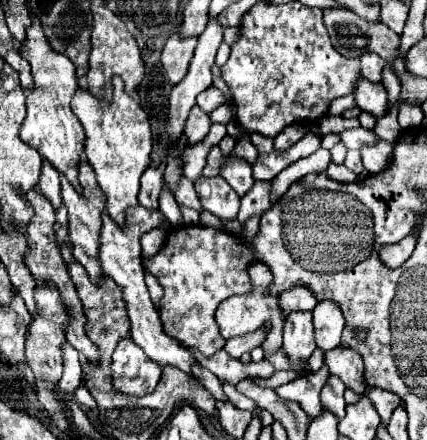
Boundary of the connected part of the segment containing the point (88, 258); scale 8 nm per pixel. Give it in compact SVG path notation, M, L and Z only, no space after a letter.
M81 162L81 166L79 166L79 182L83 186L83 194L77 194L73 190L73 186L65 178L61 178L61 198L63 198L63 204L69 210L69 240L73 244L75 260L87 270L91 280L101 282L103 270L99 266L99 238L101 238L101 226L103 226L101 214L107 208L107 198L105 198L101 186L95 180L93 168L87 162Z

